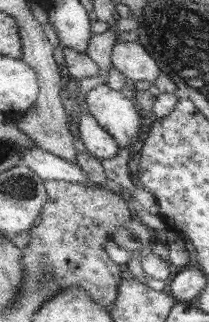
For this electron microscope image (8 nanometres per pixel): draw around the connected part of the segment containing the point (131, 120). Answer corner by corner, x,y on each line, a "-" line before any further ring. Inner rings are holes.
100,84
97,88
87,93
85,102
88,105
88,112
98,120
98,123
103,126
111,136
116,138
120,148
130,146
129,150
131,150
132,144
135,144
135,142
139,140
139,130
141,130
141,114
139,114
139,106
135,99
126,97
123,91
113,90
113,88
109,88
109,86
105,84

